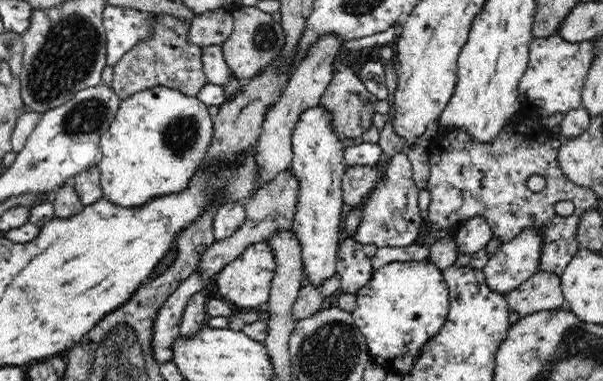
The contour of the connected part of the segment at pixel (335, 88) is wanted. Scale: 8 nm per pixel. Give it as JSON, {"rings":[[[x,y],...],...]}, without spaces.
{"rings":[[[344,50],[337,61],[335,61],[335,73],[333,73],[333,81],[329,83],[329,87],[325,89],[321,101],[318,103],[325,106],[331,114],[333,114],[333,126],[337,136],[351,136],[353,138],[363,135],[371,128],[371,117],[375,113],[375,104],[379,101],[365,86],[364,83],[355,75],[352,68],[345,68],[340,62],[346,56],[347,50]]]}

